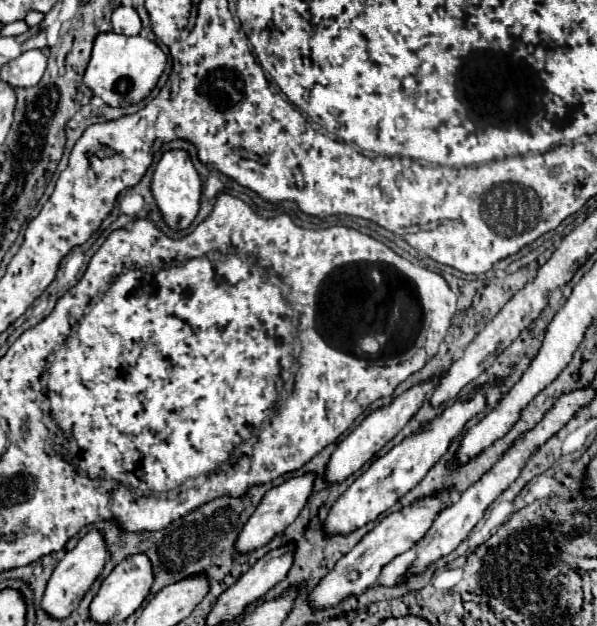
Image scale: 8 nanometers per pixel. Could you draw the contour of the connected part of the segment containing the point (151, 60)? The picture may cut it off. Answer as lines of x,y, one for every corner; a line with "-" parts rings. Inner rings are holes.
100,33
94,41
92,59
84,73
84,83
94,91
94,95
102,97
110,107
128,107
140,103
150,95
156,87
160,75
166,69
166,53
150,39
140,35
126,37
116,33

